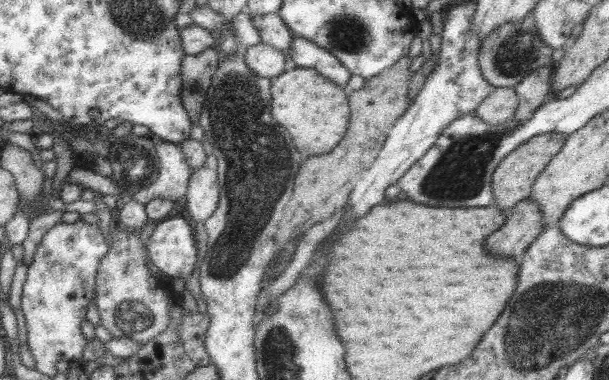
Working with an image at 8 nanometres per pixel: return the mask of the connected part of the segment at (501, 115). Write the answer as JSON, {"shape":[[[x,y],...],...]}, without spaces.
{"shape":[[[494,88],[477,106],[477,117],[486,124],[499,125],[514,117],[518,98],[511,88]]]}

